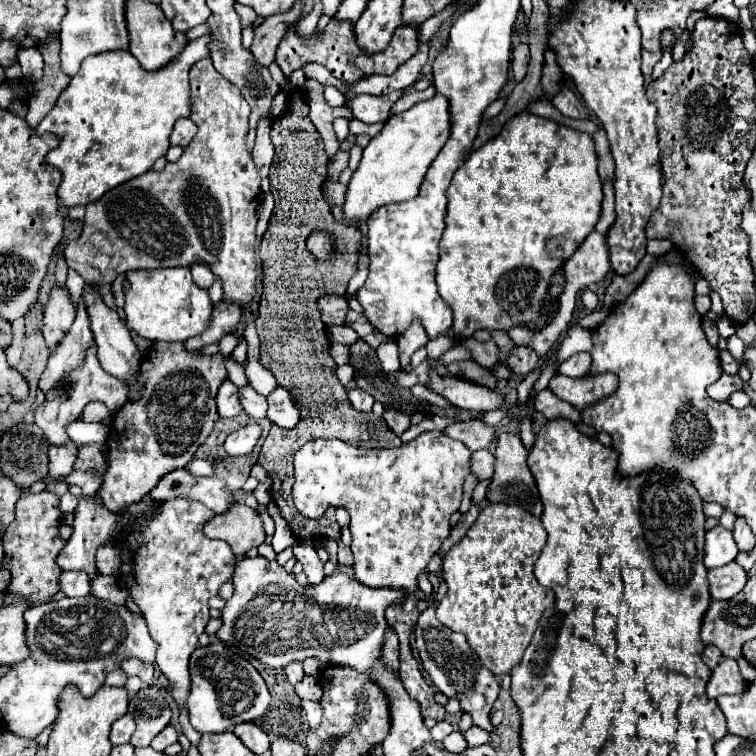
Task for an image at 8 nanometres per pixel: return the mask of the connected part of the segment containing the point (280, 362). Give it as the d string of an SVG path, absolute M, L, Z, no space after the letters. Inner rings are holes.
M293 89L289 93L287 111L271 121L271 141L275 145L275 157L269 169L269 183L275 197L275 209L259 245L259 257L263 263L263 295L259 301L259 315L255 319L261 341L259 363L275 375L277 385L291 393L295 405L301 411L301 419L293 429L271 425L257 463L263 465L273 479L271 499L277 503L281 517L287 521L295 537L299 537L303 529L303 541L317 537L331 537L339 541L341 527L335 519L335 507L327 509L321 519L299 517L297 509L293 507L291 485L295 451L307 441L315 439L315 435L335 435L349 445L371 449L401 447L401 439L387 427L383 417L377 417L373 411L359 413L351 409L351 403L347 401L347 389L339 383L335 375L337 365L329 355L327 327L321 321L317 299L325 293L339 293L339 287L341 295L345 295L347 281L359 269L359 249L363 247L363 235L357 227L351 229L337 223L331 215L331 207L321 197L321 187L325 183L323 169L327 171L329 157L323 149L321 135L309 119L309 105L301 89ZM313 229L329 229L337 235L339 247L333 261L317 263L315 257L307 251L305 241Z

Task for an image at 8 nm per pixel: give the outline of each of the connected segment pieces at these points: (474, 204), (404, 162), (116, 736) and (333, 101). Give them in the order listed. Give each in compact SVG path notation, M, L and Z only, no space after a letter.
M523 111L511 117L497 137L475 149L455 171L447 189L449 211L439 243L437 285L439 295L453 309L453 333L457 339L467 339L477 329L507 331L517 325L537 325L539 321L549 325L555 319L557 301L551 303L549 283L601 217L603 183L597 165L597 151L589 133Z
M435 95L431 101L421 101L413 105L403 115L393 115L383 131L369 141L369 145L363 149L361 163L357 171L353 171L353 177L347 185L345 201L341 205L343 219L361 223L375 213L375 209L413 199L421 183L427 175L427 169L431 167L431 161L437 157L441 147L445 145L449 137L449 103L443 95Z
M125 713L121 719L117 719L117 721L113 723L109 739L111 739L111 743L113 743L113 745L129 743L129 739L131 739L133 731L135 731L135 721L133 721L133 717L131 717L129 713Z
M325 87L325 101L329 103L329 105L341 105L341 103L345 103L345 97L343 97L343 93L337 89L337 87Z

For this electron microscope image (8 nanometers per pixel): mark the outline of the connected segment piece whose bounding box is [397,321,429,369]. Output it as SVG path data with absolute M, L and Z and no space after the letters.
M415 321L403 335L399 335L397 345L399 345L399 359L401 359L401 369L405 369L409 365L409 359L413 355L415 349L425 347L425 343L429 341L427 333L423 331L421 323Z

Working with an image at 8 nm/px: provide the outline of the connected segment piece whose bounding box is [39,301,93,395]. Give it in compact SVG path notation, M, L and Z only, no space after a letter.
M79 301L75 323L65 335L65 339L59 343L59 347L51 353L47 369L39 379L39 389L47 395L55 387L55 383L59 383L65 377L65 373L77 369L85 361L87 349L91 345L93 345L93 333L89 329L89 317L83 301Z

